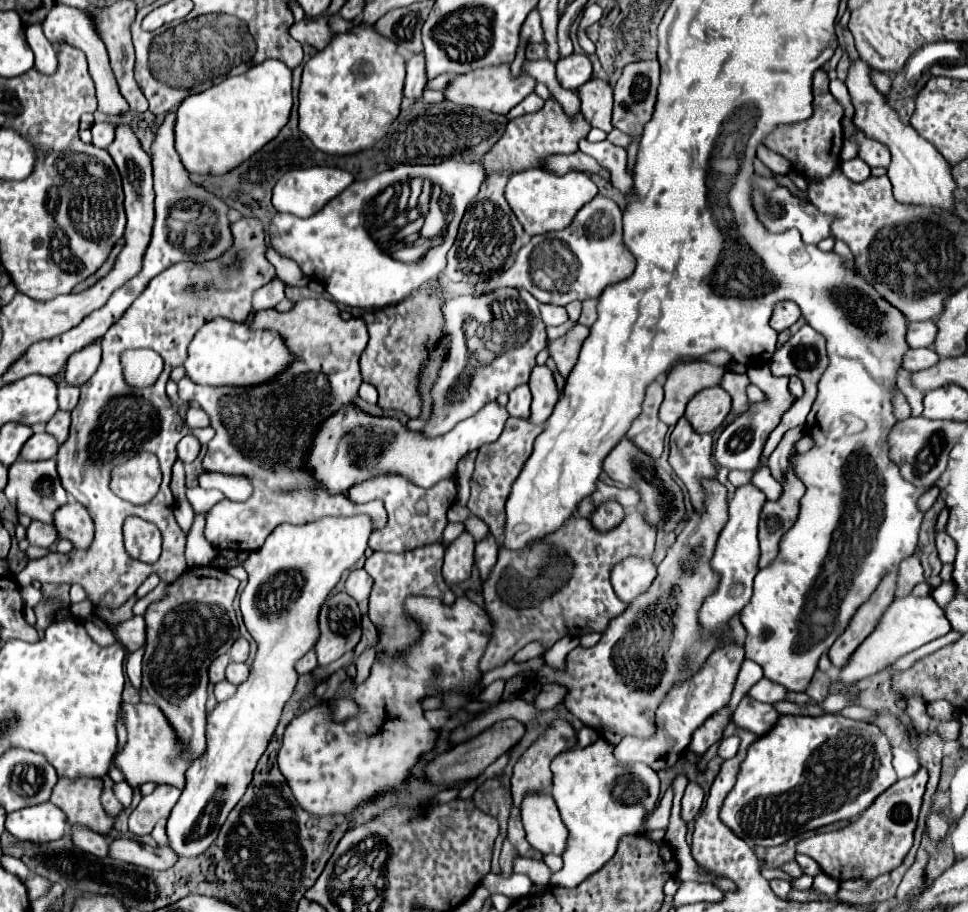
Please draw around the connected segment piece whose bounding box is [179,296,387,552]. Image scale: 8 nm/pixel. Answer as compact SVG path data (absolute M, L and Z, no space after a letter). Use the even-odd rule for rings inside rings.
M319 296L309 300L299 300L289 312L277 312L277 310L261 310L255 312L253 320L249 322L253 328L261 330L277 330L283 338L293 356L297 358L289 370L279 374L273 382L261 384L257 388L213 388L213 386L201 386L195 384L191 378L179 380L179 398L183 402L197 402L211 418L211 426L215 428L215 438L209 442L207 456L203 458L203 468L207 472L221 472L221 474L233 474L233 476L245 476L251 486L253 494L245 502L235 500L221 500L213 506L213 510L207 512L207 524L203 530L205 540L213 548L229 548L253 552L263 546L265 538L273 532L275 526L289 522L289 524L307 524L315 522L323 516L355 516L355 514L367 514L373 522L373 530L381 530L387 524L387 514L381 502L367 502L363 506L351 504L345 494L329 496L325 490L309 488L311 474L301 470L301 450L307 450L313 434L317 432L317 426L321 420L325 420L329 414L333 414L343 404L355 402L361 374L359 374L359 356L367 346L367 328L361 318L343 320L339 314L339 308L333 300ZM279 488L293 488L289 494L281 494Z

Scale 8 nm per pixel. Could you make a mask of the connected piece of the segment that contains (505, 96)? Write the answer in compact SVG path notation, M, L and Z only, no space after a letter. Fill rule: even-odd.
M501 64L497 68L481 68L463 76L455 76L451 86L445 90L447 100L455 104L467 104L483 110L493 110L497 114L507 114L513 106L517 106L527 94L531 94L535 88L535 80L521 74L517 80L511 78L509 74L509 64Z

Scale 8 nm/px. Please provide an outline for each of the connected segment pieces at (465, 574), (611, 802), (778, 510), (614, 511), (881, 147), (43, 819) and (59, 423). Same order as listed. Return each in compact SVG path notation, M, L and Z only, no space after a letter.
M467 530L445 548L443 578L445 582L449 582L449 586L465 582L471 576L473 550L475 550L475 540Z
M599 738L595 744L587 748L571 748L551 762L553 772L553 798L559 806L563 824L569 830L569 842L563 852L563 868L553 874L551 884L553 886L577 886L591 874L595 874L599 868L603 868L615 854L617 842L623 834L637 834L641 830L643 818L655 808L659 800L659 776L655 770L651 770L645 764L619 764L613 756L613 746Z
M789 468L783 482L783 496L777 502L765 502L761 520L759 520L759 568L765 568L779 550L781 536L795 524L799 514L799 500L805 492L805 486L797 480Z
M605 502L605 504L597 506L597 510L593 510L593 514L591 514L591 522L597 530L611 530L623 518L625 518L625 512L619 502Z
M857 126L853 128L851 134L855 134L855 140L857 140L857 146L859 146L857 156L859 156L861 160L865 160L871 168L875 168L875 166L887 168L887 166L889 166L891 154L889 154L889 150L885 148L885 144L877 142L877 140L873 140L873 138L865 138L863 130L859 130Z
M43 802L7 814L5 828L19 840L53 842L65 834L65 824L65 814L51 802Z
M55 412L55 416L47 422L47 432L51 434L51 436L55 436L55 440L59 442L59 444L63 444L65 440L67 440L67 436L69 436L69 422L71 422L71 414L69 412Z

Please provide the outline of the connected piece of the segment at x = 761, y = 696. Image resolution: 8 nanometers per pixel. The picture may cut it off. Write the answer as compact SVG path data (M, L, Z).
M761 678L751 690L749 690L749 696L755 698L755 700L761 700L761 702L769 702L769 704L775 704L779 700L785 698L785 688L777 682L771 682L767 678Z

